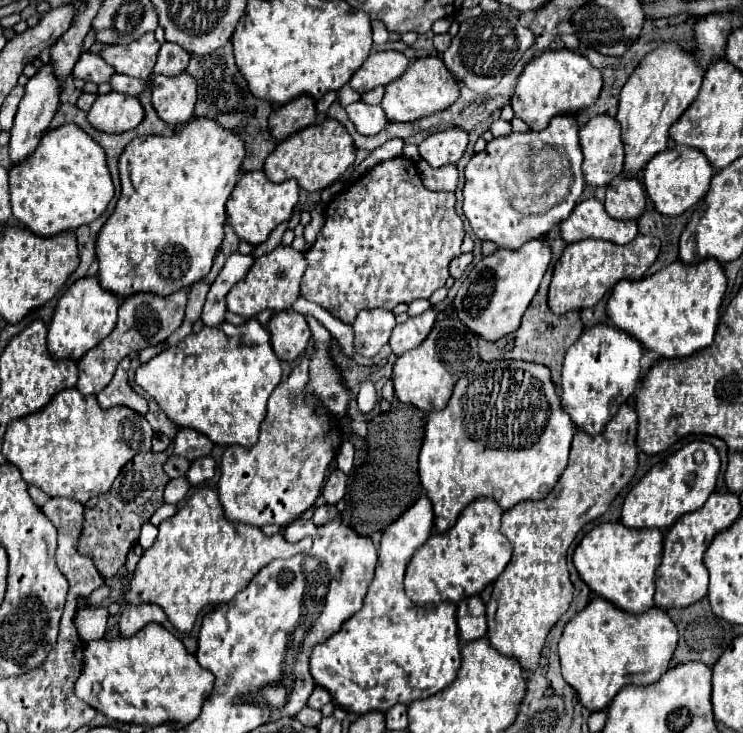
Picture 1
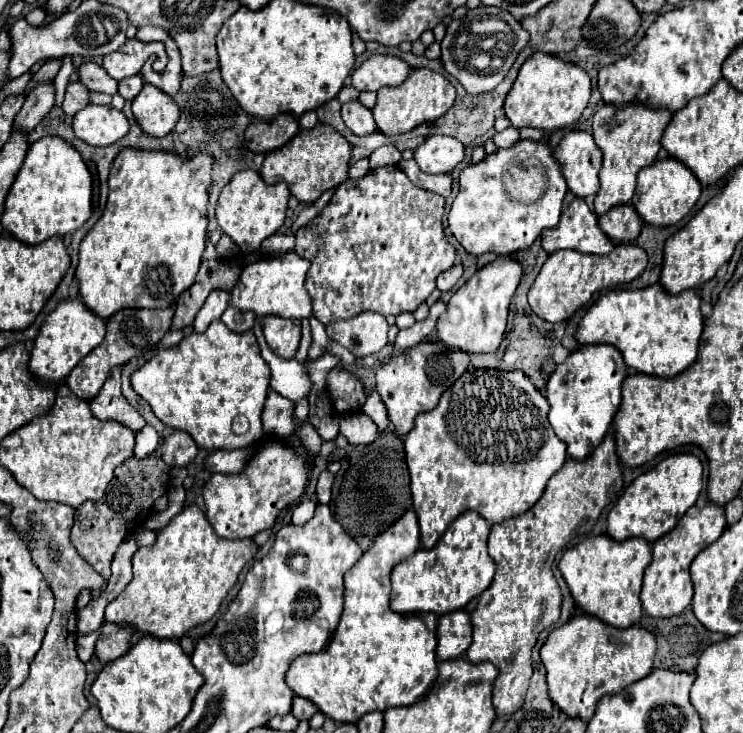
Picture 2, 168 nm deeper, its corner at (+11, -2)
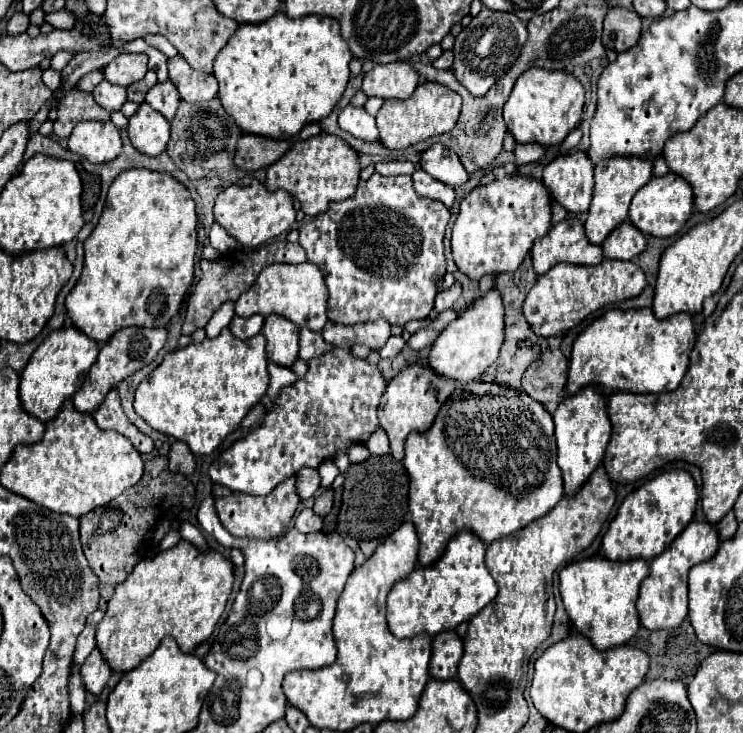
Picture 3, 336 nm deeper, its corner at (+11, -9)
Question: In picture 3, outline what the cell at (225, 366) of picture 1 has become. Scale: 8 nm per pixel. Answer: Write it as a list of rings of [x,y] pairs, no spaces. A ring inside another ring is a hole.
[[[224,329],[216,339],[206,337],[202,343],[190,343],[184,349],[176,349],[168,353],[156,371],[138,385],[134,411],[158,433],[188,443],[190,451],[196,455],[208,455],[226,439],[228,433],[232,433],[242,423],[248,409],[252,409],[266,393],[270,375],[266,369],[268,359],[264,347],[266,339],[262,333],[250,339],[238,339],[230,333],[230,329]]]

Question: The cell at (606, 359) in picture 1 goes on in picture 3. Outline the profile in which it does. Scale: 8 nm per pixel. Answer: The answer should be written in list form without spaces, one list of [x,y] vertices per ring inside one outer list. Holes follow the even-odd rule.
[[[596,387],[580,389],[580,393],[566,397],[558,409],[554,411],[554,423],[556,423],[556,443],[558,443],[558,467],[562,469],[564,479],[564,493],[576,495],[590,479],[594,469],[602,463],[606,445],[610,441],[610,419],[606,413],[606,399]]]

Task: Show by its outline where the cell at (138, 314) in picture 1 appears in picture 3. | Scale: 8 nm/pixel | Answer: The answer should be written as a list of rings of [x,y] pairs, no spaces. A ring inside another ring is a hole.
[[[126,327],[126,329],[120,329],[112,335],[112,339],[108,343],[104,343],[100,347],[100,353],[98,353],[98,359],[96,363],[92,365],[82,389],[74,395],[74,407],[78,411],[84,411],[84,413],[94,413],[106,393],[110,389],[114,389],[120,381],[124,381],[126,377],[134,375],[136,371],[140,371],[142,367],[146,367],[148,363],[152,363],[152,359],[156,357],[156,353],[164,347],[166,343],[166,329],[144,329],[144,327]]]

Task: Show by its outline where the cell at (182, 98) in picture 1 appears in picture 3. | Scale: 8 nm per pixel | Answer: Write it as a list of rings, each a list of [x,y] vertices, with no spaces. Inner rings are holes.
[[[142,103],[138,113],[130,117],[128,137],[136,151],[148,157],[156,157],[166,149],[166,143],[170,139],[170,123],[148,103]]]

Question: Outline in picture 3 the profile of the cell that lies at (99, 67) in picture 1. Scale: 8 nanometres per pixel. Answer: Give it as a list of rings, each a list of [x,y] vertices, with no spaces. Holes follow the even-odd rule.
[[[102,81],[92,91],[92,97],[102,109],[112,113],[112,111],[118,111],[126,103],[126,87],[116,87],[108,81]]]

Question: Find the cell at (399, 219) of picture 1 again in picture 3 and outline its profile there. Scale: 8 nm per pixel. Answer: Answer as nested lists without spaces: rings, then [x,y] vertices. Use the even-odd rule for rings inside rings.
[[[374,173],[368,181],[360,181],[360,185],[358,185],[358,189],[356,189],[356,193],[352,197],[348,197],[348,199],[344,199],[340,203],[332,203],[326,213],[322,213],[316,219],[312,219],[310,223],[302,225],[300,227],[300,245],[304,247],[304,251],[308,255],[308,261],[320,267],[320,271],[324,275],[324,281],[326,281],[326,287],[328,287],[328,293],[330,293],[330,297],[328,297],[328,319],[334,321],[334,323],[354,325],[354,323],[360,323],[360,321],[374,321],[374,319],[382,317],[382,319],[390,321],[392,325],[400,325],[400,327],[404,327],[412,319],[426,319],[430,309],[434,307],[434,297],[438,293],[438,285],[432,281],[432,275],[434,273],[446,273],[446,259],[444,259],[442,239],[444,239],[444,231],[446,231],[448,221],[450,221],[448,207],[444,207],[438,201],[418,197],[414,187],[412,187],[410,175],[384,177],[384,175]]]

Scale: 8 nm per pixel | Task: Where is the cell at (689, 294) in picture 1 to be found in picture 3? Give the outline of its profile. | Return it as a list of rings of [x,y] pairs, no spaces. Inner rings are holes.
[[[610,309],[576,337],[570,357],[566,395],[576,395],[584,387],[598,387],[602,393],[674,391],[686,373],[694,339],[696,333],[692,317],[686,313],[658,321],[652,309]]]

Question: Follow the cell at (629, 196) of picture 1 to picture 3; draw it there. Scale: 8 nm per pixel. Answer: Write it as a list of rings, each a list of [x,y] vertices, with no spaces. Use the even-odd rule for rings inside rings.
[[[624,221],[620,227],[616,227],[602,243],[604,257],[620,261],[632,261],[644,251],[644,247],[646,247],[644,235],[636,227],[632,227],[630,221]]]

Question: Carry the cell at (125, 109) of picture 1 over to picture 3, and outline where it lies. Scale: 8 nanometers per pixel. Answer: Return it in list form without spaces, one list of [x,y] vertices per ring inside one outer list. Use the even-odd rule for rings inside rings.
[[[84,121],[74,127],[70,139],[68,139],[68,149],[90,163],[108,163],[116,159],[120,153],[122,139],[120,131],[108,121]]]

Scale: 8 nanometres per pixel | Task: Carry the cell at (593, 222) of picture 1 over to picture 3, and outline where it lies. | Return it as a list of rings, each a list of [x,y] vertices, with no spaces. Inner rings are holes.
[[[572,215],[554,225],[544,237],[536,239],[530,257],[536,275],[544,275],[558,263],[596,265],[604,259],[602,247],[586,239],[584,225]]]

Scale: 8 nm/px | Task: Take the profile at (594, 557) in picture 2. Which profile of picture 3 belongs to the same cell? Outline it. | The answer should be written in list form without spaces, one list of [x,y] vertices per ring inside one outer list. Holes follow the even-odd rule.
[[[596,555],[566,565],[560,571],[560,595],[574,629],[590,639],[590,643],[600,651],[624,645],[640,627],[636,599],[640,583],[648,575],[650,569],[644,559],[610,561]]]

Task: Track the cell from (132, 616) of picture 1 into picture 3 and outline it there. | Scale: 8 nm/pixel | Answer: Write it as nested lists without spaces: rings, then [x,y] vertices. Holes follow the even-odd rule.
[[[94,649],[90,653],[90,657],[80,665],[80,675],[82,675],[84,689],[88,693],[92,693],[94,697],[98,697],[102,693],[102,689],[106,687],[106,683],[108,683],[112,673],[110,673],[108,663],[102,659],[100,651]]]

